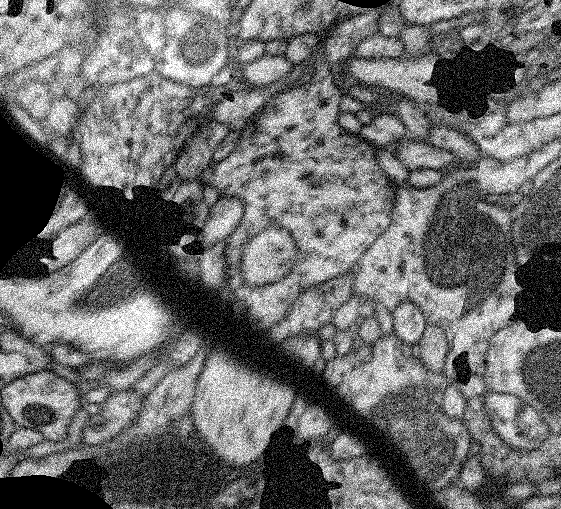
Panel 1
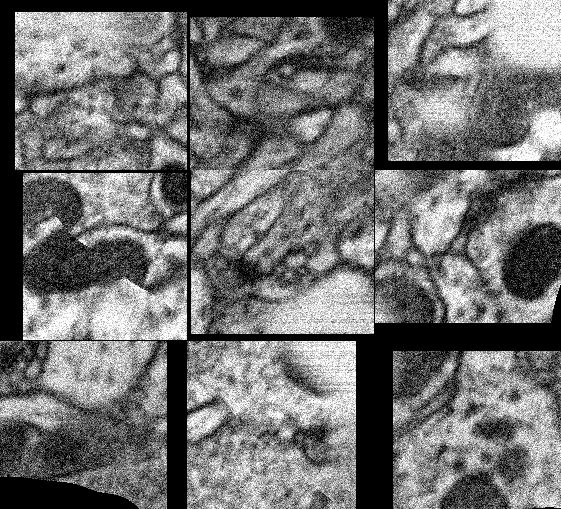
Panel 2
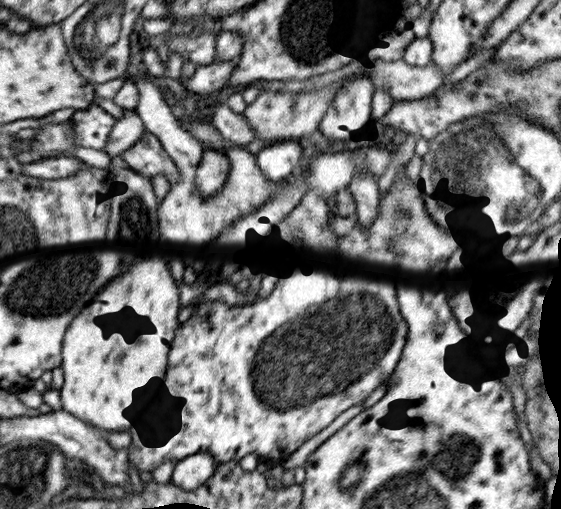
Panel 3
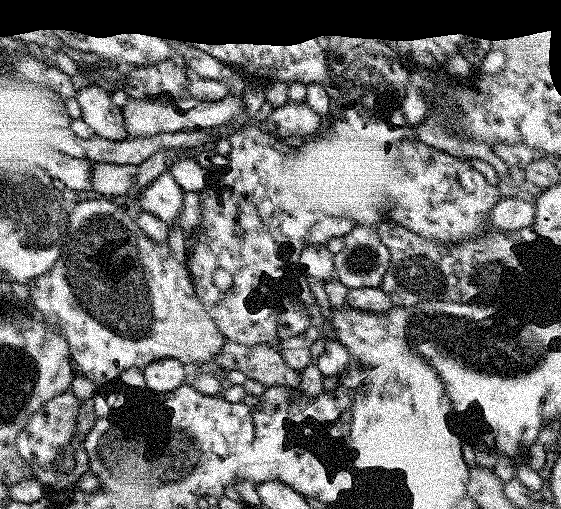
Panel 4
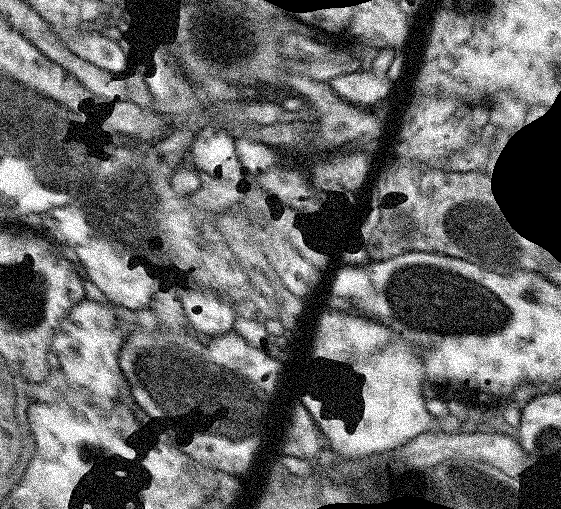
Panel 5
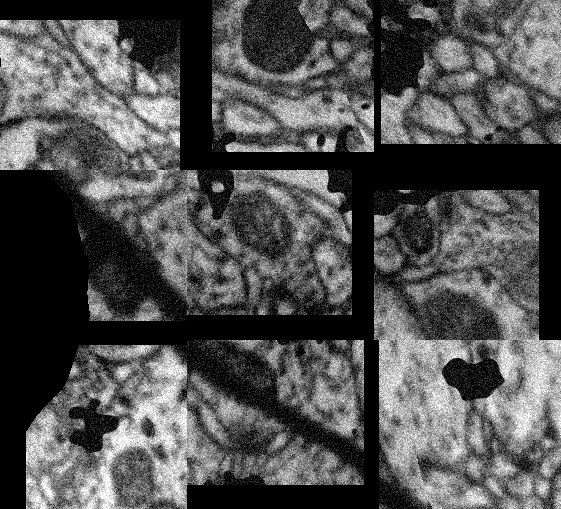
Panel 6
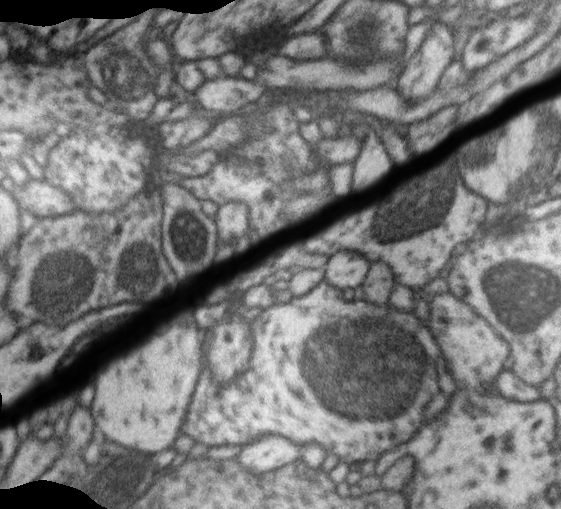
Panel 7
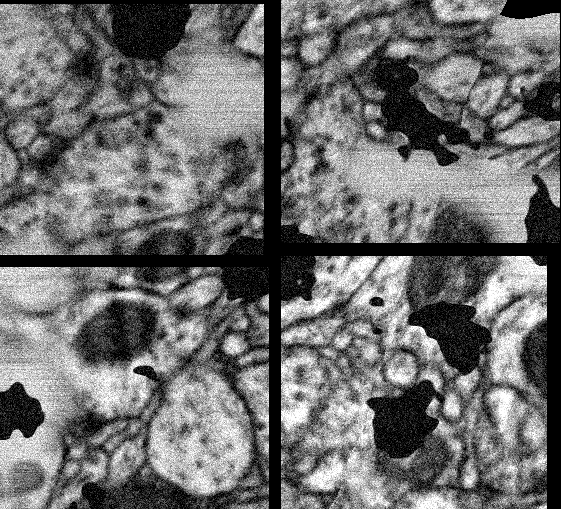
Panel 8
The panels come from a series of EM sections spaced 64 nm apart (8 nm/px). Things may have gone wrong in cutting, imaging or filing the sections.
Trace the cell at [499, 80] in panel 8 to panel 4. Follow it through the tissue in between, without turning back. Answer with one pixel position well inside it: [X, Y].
[99, 112]

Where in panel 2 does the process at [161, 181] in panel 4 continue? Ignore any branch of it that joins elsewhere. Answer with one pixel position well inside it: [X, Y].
[32, 293]

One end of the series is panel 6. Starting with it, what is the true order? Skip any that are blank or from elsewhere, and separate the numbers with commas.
6, 3, 2, 5, 7, 4, 1, 8

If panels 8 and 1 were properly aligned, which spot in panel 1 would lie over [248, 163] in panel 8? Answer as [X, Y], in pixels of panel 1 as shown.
[205, 137]

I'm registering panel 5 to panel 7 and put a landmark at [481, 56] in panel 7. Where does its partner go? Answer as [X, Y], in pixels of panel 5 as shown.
[106, 61]

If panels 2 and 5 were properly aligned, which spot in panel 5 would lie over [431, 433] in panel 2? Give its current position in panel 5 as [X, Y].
[165, 464]

